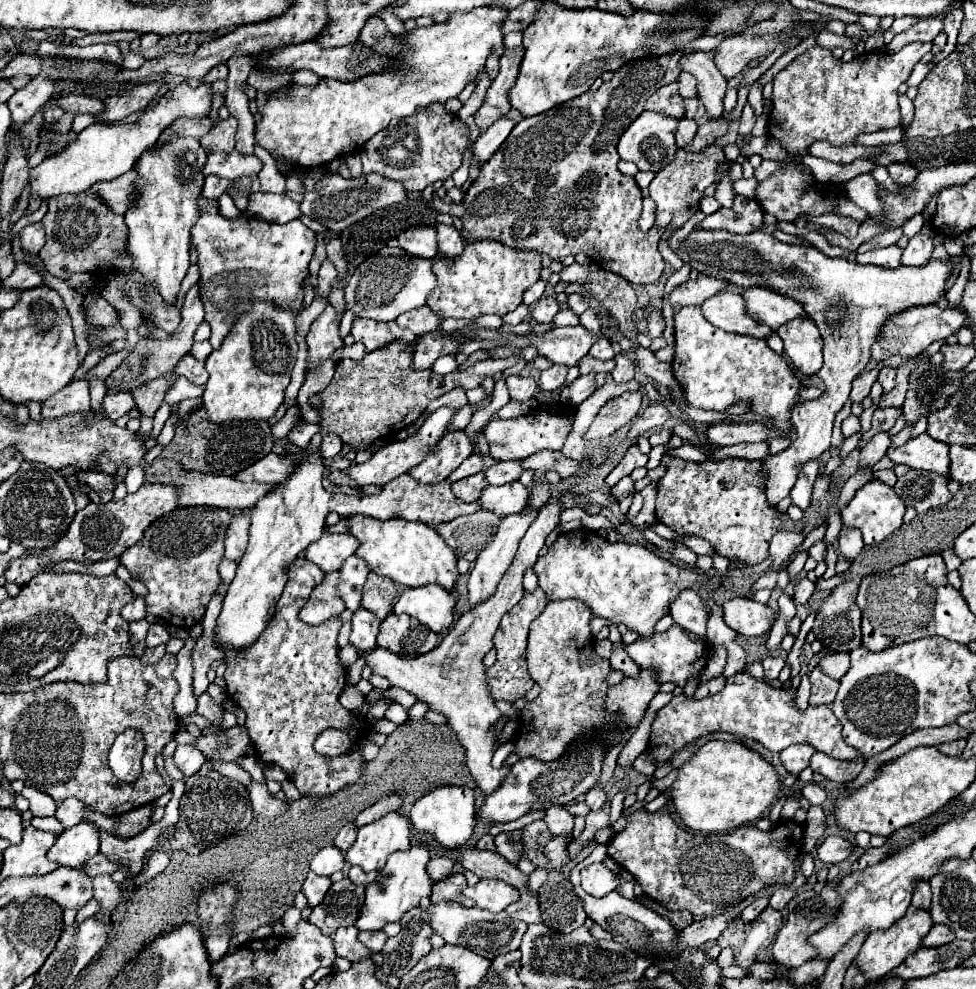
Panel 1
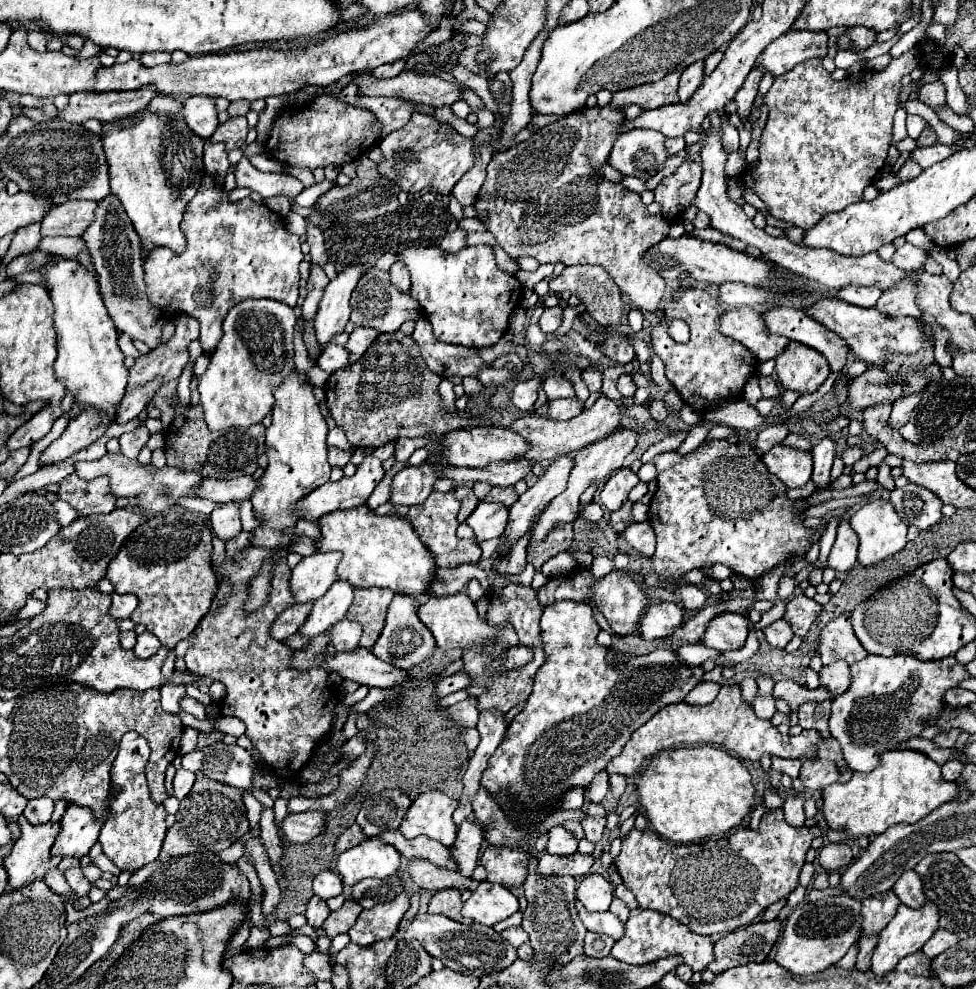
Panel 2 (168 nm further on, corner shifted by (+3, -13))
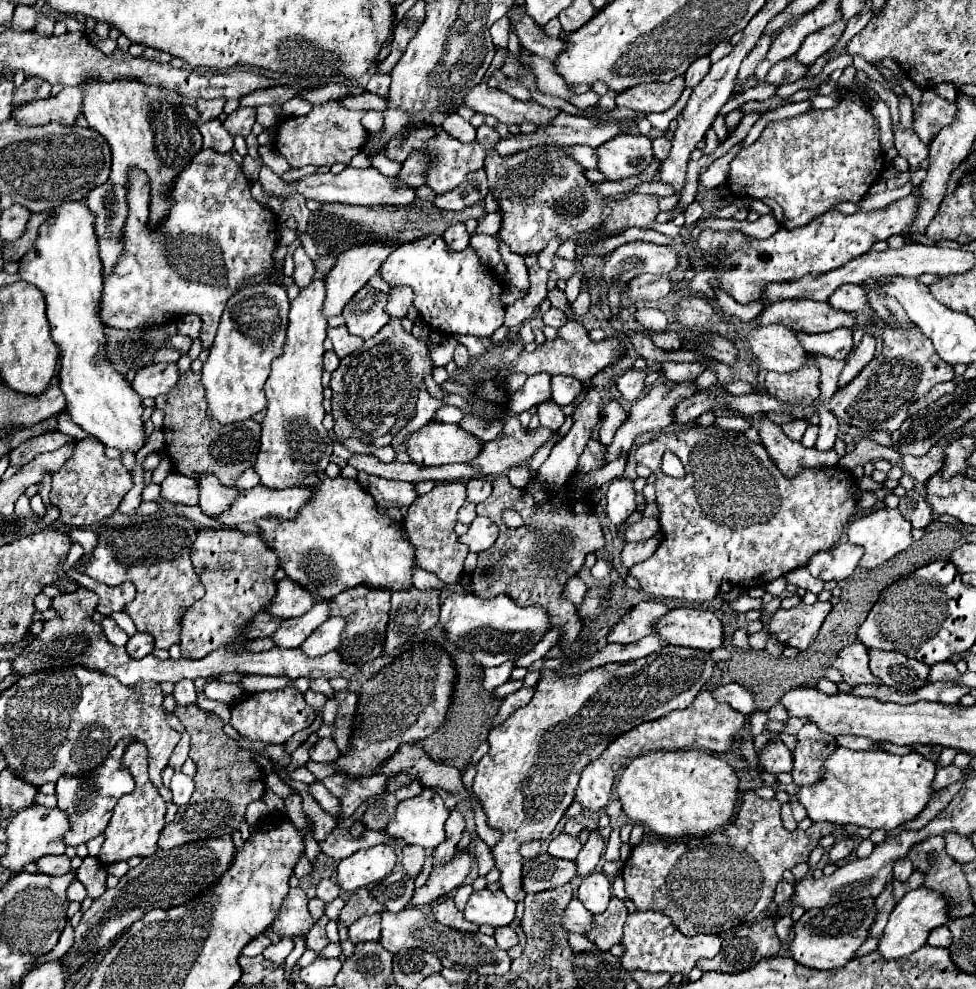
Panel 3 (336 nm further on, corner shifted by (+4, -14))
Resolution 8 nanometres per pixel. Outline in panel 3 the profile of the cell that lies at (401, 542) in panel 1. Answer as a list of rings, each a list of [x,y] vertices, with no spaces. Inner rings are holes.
[[[322,474],[322,482],[314,490],[316,498],[300,510],[298,518],[290,522],[278,522],[274,518],[258,522],[262,530],[260,536],[268,542],[270,548],[276,550],[280,568],[284,568],[292,580],[308,588],[316,596],[316,600],[334,598],[336,594],[358,584],[386,590],[406,590],[408,586],[412,586],[412,570],[416,568],[414,546],[410,544],[404,528],[398,522],[378,512],[374,498],[370,498],[370,494],[366,494],[366,490],[358,486],[358,482],[346,480],[342,476],[332,480]]]

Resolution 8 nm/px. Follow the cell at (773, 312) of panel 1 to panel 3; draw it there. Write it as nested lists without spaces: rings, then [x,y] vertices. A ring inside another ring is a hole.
[[[842,328],[834,332],[824,332],[824,334],[806,334],[806,332],[794,330],[794,336],[798,338],[798,342],[808,354],[816,354],[816,356],[844,360],[852,348],[852,332]]]

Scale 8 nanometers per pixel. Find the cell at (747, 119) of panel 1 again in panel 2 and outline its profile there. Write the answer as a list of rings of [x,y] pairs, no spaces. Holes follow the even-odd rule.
[[[759,63],[751,69],[751,73],[747,75],[745,83],[743,83],[743,89],[739,89],[739,93],[735,95],[735,101],[739,105],[739,117],[747,117],[749,115],[749,109],[753,107],[755,103],[755,97],[757,97],[757,87],[759,87],[759,81],[763,77],[763,69],[759,69]]]

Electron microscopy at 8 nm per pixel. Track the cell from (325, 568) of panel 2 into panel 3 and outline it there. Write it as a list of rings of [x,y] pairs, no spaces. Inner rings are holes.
[[[288,576],[278,582],[278,590],[274,596],[274,604],[268,606],[268,612],[278,618],[294,618],[302,616],[314,606],[314,594],[290,580]]]

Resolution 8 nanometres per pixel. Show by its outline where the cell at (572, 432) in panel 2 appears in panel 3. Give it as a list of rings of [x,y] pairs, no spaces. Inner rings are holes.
[[[510,418],[504,424],[502,434],[486,442],[482,448],[482,454],[472,462],[472,466],[480,468],[484,476],[498,476],[504,470],[510,470],[514,466],[526,464],[534,452],[550,442],[556,436],[556,432],[538,426],[538,428],[524,428],[516,418]]]

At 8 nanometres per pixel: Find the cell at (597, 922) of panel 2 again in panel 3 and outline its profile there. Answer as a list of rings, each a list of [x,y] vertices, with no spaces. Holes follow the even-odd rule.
[[[572,898],[568,908],[564,910],[562,926],[566,926],[566,930],[570,930],[570,932],[586,934],[592,928],[592,924],[594,924],[594,914],[590,914],[578,898]]]

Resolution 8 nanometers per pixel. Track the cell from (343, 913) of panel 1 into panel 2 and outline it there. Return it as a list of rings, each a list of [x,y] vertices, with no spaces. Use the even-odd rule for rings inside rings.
[[[347,899],[341,909],[329,913],[329,917],[325,919],[323,929],[327,931],[327,937],[333,939],[339,933],[347,933],[355,925],[361,911],[363,911],[363,907],[355,899]]]

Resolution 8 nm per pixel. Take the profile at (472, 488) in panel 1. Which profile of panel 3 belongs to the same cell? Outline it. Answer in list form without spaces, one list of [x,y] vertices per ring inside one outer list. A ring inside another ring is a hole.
[[[466,500],[464,504],[462,504],[462,508],[458,510],[458,522],[462,522],[462,524],[470,524],[474,518],[476,518],[476,504],[474,502],[470,502],[470,500]]]

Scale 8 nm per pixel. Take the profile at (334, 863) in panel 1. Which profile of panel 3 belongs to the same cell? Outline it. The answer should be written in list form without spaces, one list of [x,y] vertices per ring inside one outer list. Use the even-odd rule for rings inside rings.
[[[332,878],[320,880],[320,884],[318,884],[318,888],[316,888],[316,896],[318,896],[320,900],[332,902],[334,898],[338,898],[338,894],[340,894],[340,886],[338,886]]]

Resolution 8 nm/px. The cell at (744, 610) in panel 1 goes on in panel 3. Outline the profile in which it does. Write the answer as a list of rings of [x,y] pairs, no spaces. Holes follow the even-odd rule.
[[[674,608],[656,622],[656,632],[672,646],[694,650],[714,650],[724,646],[724,628],[714,612],[694,608]]]

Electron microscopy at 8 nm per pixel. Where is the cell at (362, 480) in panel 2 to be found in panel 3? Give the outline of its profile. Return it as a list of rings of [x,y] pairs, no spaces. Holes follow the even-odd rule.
[[[256,486],[244,490],[230,510],[226,510],[220,520],[224,526],[238,526],[242,522],[258,522],[260,518],[278,518],[280,522],[294,520],[298,510],[314,498],[314,488],[290,488],[290,490],[270,490]]]

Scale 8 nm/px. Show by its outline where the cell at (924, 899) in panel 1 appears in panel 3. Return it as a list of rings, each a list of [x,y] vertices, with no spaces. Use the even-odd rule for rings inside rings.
[[[908,858],[898,860],[898,862],[894,864],[894,878],[900,880],[900,882],[906,882],[912,872],[914,872],[914,866],[912,866],[912,862],[910,862]]]

